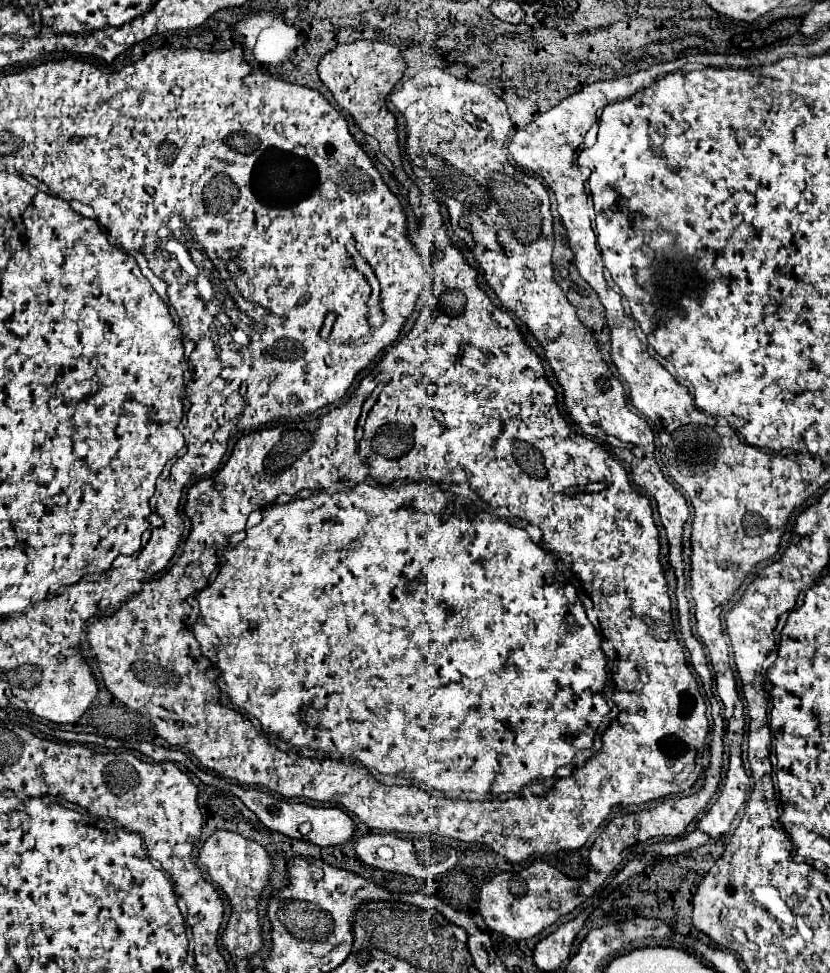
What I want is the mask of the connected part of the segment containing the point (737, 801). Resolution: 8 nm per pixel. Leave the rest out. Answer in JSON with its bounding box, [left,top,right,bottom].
[697,754,751,838]

